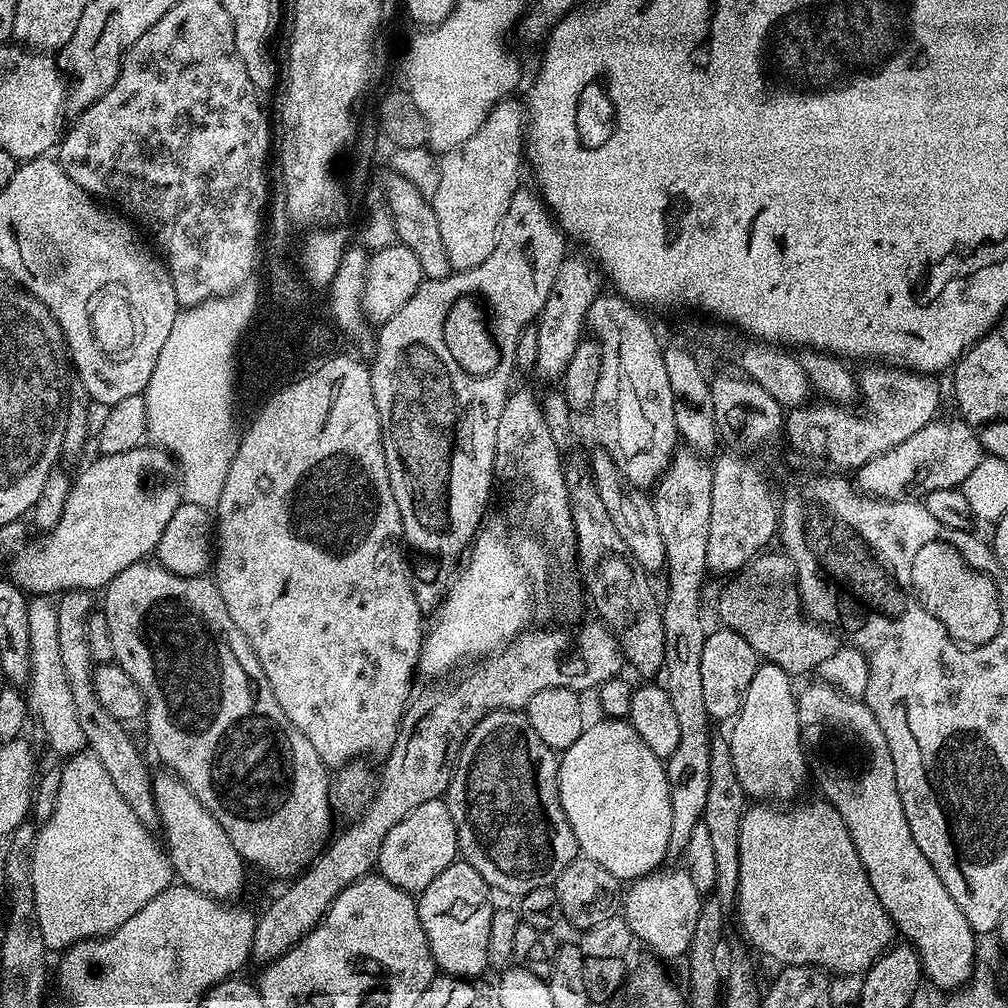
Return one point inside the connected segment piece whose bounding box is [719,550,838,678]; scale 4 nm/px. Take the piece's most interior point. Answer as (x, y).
(764, 606)

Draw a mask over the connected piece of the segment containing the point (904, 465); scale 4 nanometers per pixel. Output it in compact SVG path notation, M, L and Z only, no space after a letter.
M936 418L900 445L870 458L854 472L857 489L878 500L924 498L932 491L959 489L986 453L977 429L965 424L963 419L955 419Z

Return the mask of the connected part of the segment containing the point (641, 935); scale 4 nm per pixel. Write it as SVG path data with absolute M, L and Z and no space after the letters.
M657 870L643 881L644 889L640 892L640 905L636 908L636 917L631 917L632 935L654 952L661 961L676 960L685 955L694 938L698 926L702 893L694 886L686 870L664 872Z

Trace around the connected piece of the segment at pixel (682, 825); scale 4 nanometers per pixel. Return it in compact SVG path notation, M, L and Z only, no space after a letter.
M684 446L673 452L668 469L660 475L654 485L652 505L654 514L658 514L658 530L662 530L662 542L666 546L666 573L668 572L668 601L662 604L664 617L664 665L660 667L662 686L666 694L670 694L670 703L674 706L674 714L678 717L678 746L674 754L666 761L668 785L670 786L670 842L667 859L679 861L686 850L686 842L690 842L690 834L694 826L704 819L706 810L706 790L710 790L710 746L712 736L708 734L710 717L706 710L706 702L702 702L702 646L706 635L706 627L700 621L700 587L704 584L704 572L709 571L706 562L706 540L710 534L710 496L712 494L712 469L703 455Z

